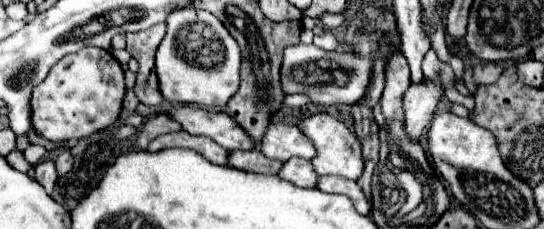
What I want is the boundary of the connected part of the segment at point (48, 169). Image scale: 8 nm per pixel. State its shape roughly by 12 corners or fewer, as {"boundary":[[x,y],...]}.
{"boundary":[[54,160],[36,164],[36,180],[48,194],[56,184]]}

